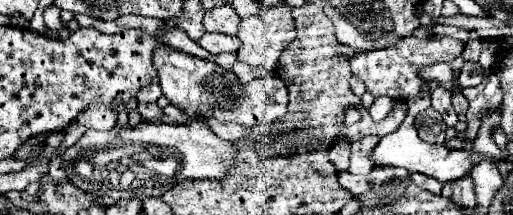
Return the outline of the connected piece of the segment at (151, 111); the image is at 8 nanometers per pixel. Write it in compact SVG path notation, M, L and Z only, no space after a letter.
M138 104L138 112L144 122L160 122L160 118L164 116L156 104Z

